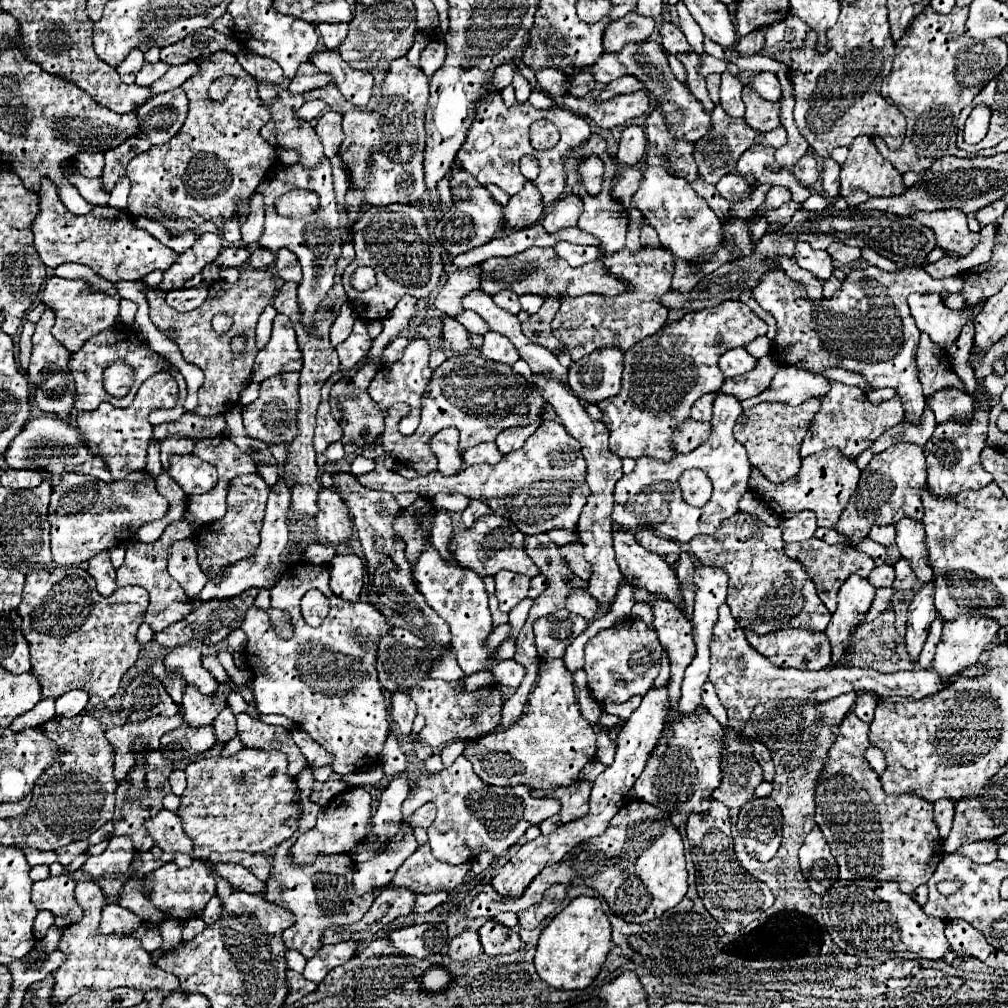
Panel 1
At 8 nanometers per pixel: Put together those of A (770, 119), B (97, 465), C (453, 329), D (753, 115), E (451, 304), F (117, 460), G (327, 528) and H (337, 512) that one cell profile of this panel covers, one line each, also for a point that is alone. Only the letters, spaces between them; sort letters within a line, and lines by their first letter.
A D
B
C
E
F
G H

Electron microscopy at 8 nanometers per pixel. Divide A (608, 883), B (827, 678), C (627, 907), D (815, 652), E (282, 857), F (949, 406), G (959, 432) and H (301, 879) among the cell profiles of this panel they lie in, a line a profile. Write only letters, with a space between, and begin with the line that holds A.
A C
B
D
E H
F
G

